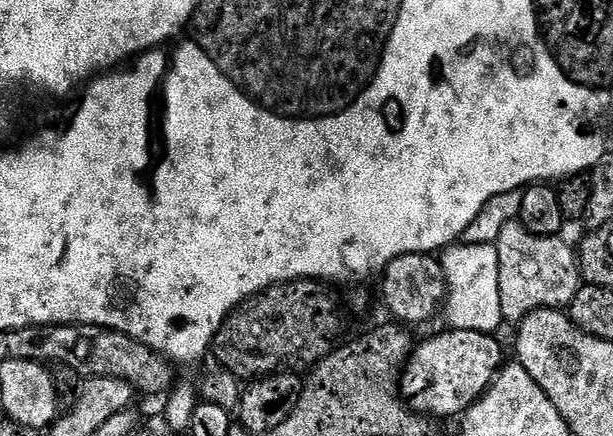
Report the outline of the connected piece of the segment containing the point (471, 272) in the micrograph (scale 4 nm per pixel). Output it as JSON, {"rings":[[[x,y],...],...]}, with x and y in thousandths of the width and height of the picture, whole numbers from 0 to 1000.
{"rings":[[[749,555],[724,571],[719,599],[731,651],[731,674],[723,697],[731,750],[809,764],[808,757],[824,739],[816,679],[816,592],[809,562]]]}

